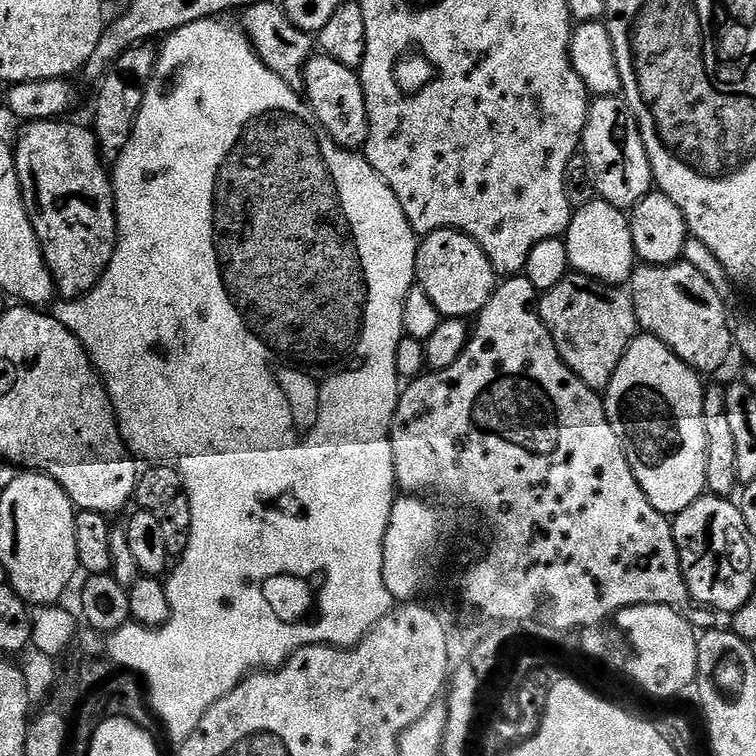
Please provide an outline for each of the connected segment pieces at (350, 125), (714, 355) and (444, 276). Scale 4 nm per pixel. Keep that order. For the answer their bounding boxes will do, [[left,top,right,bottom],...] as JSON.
[[304,54,368,150],[630,262,734,372],[416,228,498,318]]

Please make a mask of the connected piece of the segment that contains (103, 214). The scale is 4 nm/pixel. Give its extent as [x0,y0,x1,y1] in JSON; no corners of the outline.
[14,118,116,300]

